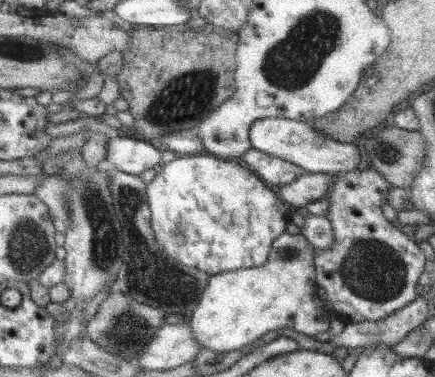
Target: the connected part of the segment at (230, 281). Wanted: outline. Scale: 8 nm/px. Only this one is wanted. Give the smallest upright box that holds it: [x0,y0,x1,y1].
[187,231,330,354]

